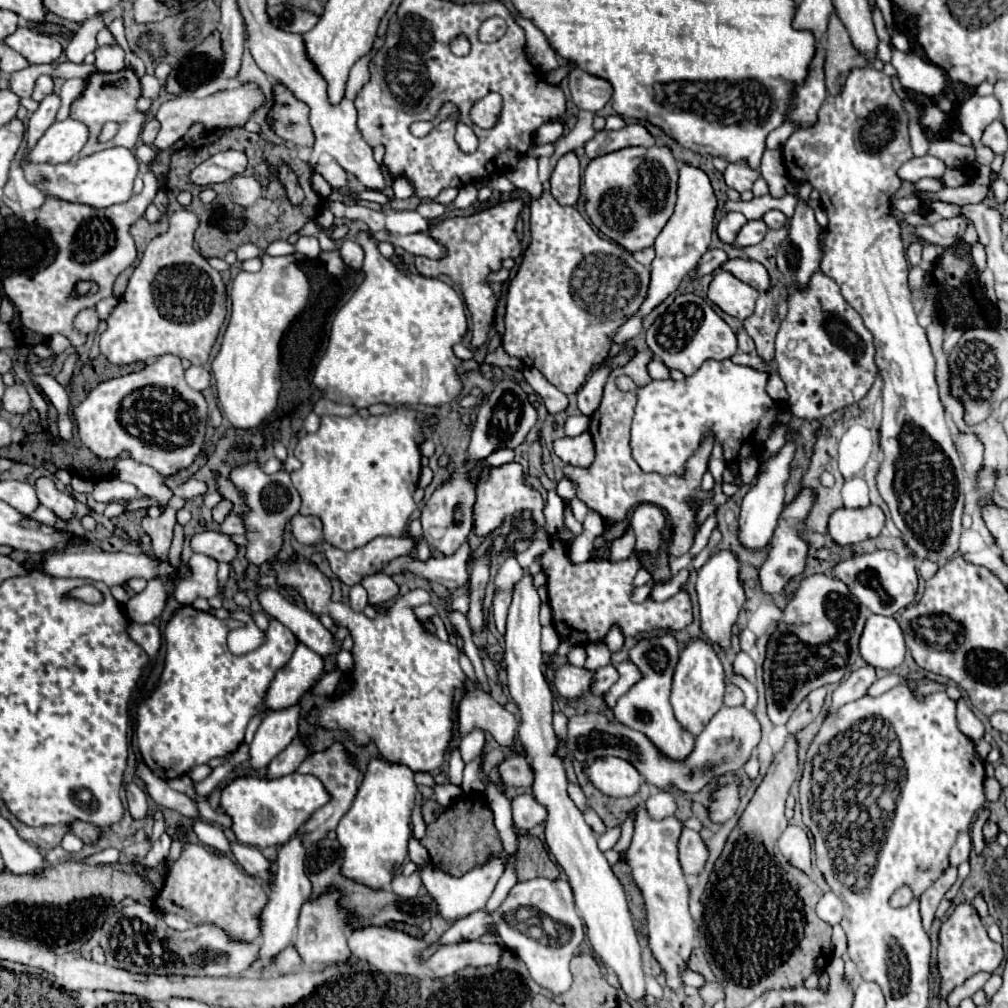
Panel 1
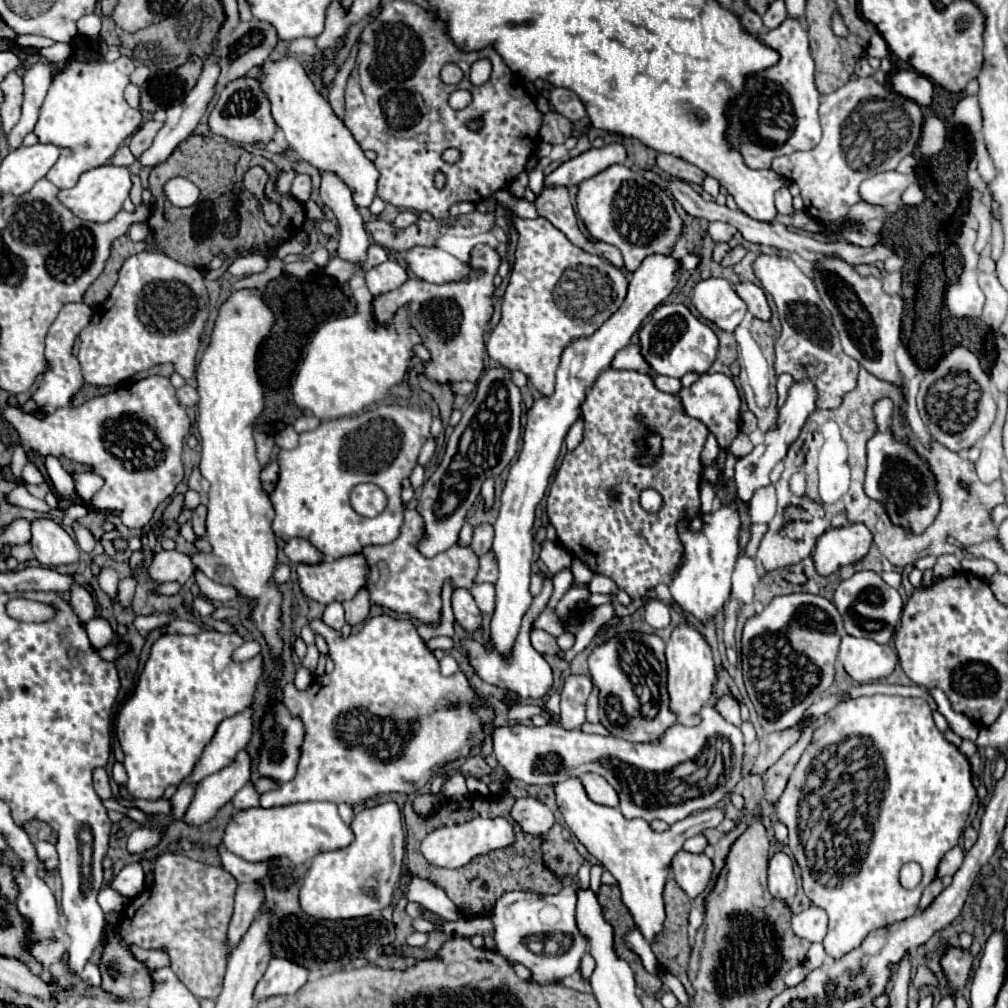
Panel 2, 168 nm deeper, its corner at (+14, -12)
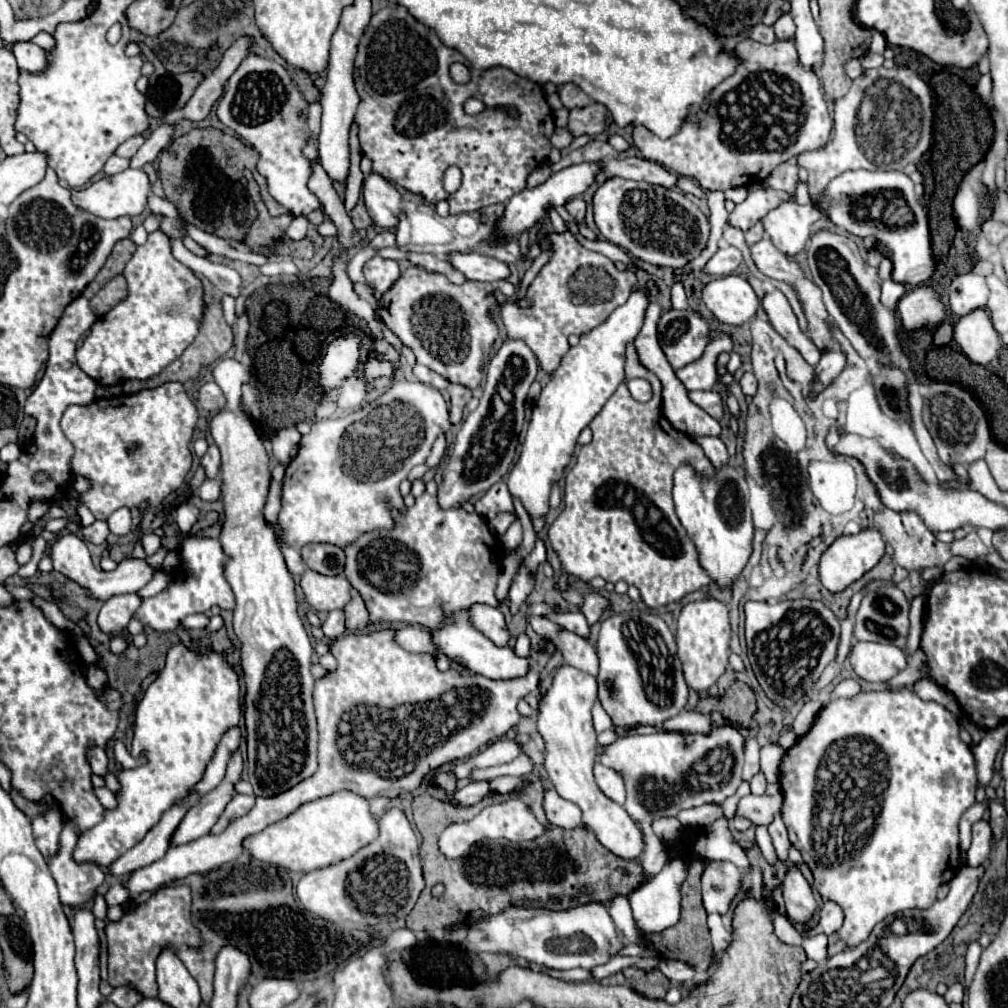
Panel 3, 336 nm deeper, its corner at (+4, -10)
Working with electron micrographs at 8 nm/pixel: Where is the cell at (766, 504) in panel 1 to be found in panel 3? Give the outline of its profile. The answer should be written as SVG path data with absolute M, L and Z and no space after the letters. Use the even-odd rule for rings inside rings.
M833 349L833 351L825 351L819 365L815 367L815 373L817 373L817 379L815 379L815 385L813 385L813 391L819 393L821 389L825 389L845 367L845 353L843 349Z

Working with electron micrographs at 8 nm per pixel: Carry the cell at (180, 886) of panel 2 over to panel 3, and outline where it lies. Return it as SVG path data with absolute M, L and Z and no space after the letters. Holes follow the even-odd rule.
M161 887L151 895L145 905L139 905L135 913L127 911L119 921L109 921L107 933L107 953L109 953L109 985L111 987L133 987L141 997L157 997L155 957L161 949L179 945L199 947L199 931L191 923L191 889Z

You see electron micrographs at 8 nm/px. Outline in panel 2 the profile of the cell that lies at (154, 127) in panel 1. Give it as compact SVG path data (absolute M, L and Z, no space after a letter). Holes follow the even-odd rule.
M127 145L119 147L119 149L117 149L117 153L115 153L115 155L113 155L113 159L111 159L111 163L115 163L115 165L123 165L123 167L131 165L133 161L135 161L135 157L133 157L133 153L129 151L129 147L127 147Z

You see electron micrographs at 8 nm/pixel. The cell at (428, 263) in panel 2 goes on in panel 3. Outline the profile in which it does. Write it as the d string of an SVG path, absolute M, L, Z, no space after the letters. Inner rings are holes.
M451 253L451 263L455 269L465 273L471 281L487 281L495 283L499 279L509 279L511 269L507 263L497 261L495 257L481 255L481 253Z

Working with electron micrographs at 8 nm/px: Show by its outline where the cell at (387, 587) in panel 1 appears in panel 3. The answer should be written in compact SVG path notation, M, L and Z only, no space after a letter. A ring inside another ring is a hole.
M351 591L351 601L343 607L343 613L345 613L347 631L361 631L369 623L369 613L357 591Z

